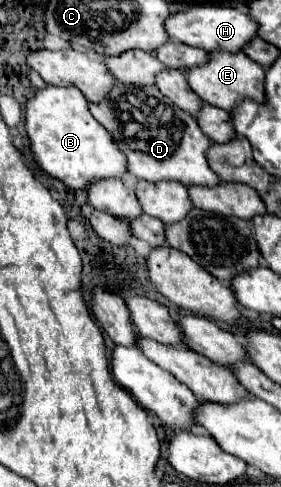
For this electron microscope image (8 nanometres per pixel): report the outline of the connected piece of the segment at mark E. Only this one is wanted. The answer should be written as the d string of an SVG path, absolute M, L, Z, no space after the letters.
M211 52L209 62L197 68L189 68L185 72L189 86L197 96L201 96L203 102L223 108L227 112L233 112L233 104L239 104L241 100L265 100L265 68L261 68L257 62L249 60L245 54L229 54L229 52Z

